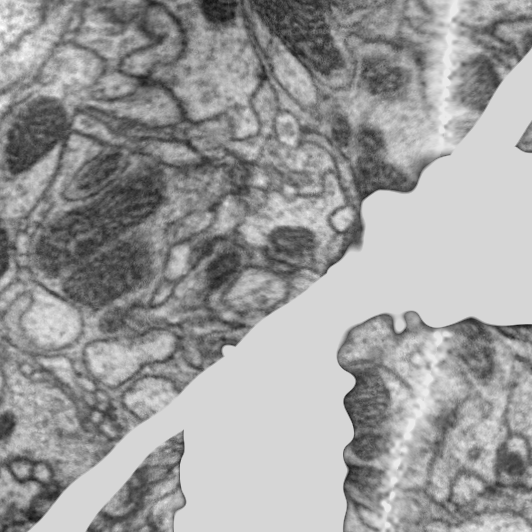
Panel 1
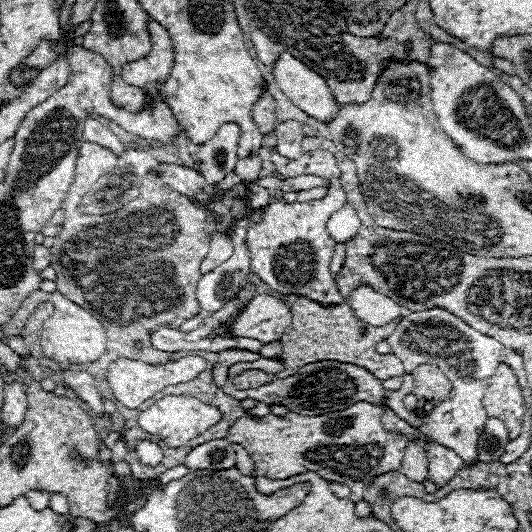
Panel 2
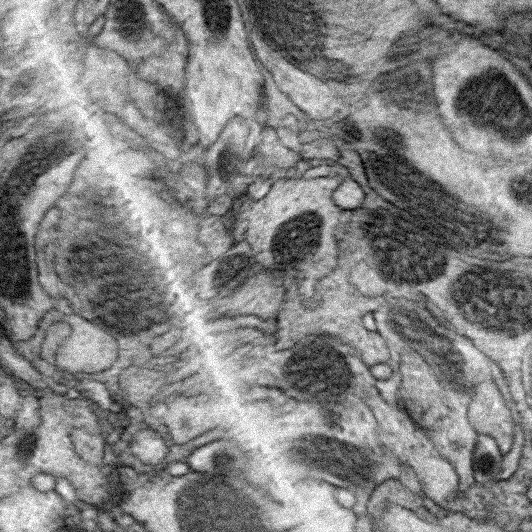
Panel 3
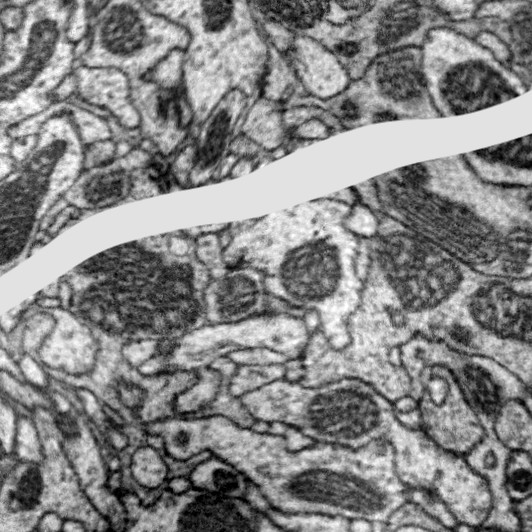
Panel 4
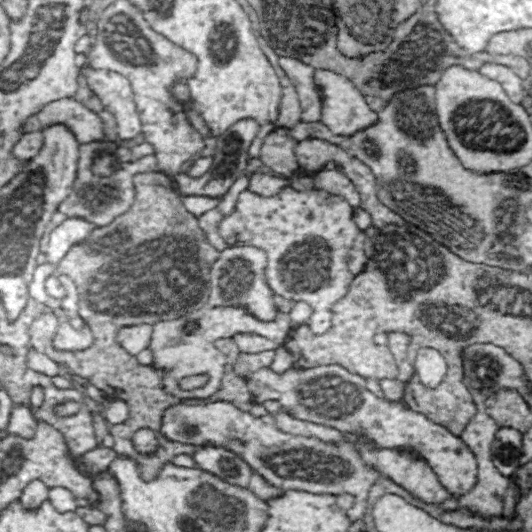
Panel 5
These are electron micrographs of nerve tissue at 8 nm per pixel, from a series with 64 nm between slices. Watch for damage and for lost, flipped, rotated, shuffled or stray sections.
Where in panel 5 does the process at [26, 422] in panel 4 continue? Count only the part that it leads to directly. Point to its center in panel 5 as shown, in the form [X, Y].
[22, 423]

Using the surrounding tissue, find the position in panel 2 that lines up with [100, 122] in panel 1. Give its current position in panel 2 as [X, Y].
[110, 133]

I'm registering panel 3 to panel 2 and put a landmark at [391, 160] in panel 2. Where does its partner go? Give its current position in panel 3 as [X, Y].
[391, 142]

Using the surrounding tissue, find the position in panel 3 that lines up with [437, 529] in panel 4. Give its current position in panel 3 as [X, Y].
[413, 507]

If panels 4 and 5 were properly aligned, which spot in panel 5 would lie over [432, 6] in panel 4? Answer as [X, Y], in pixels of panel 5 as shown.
[445, 39]

